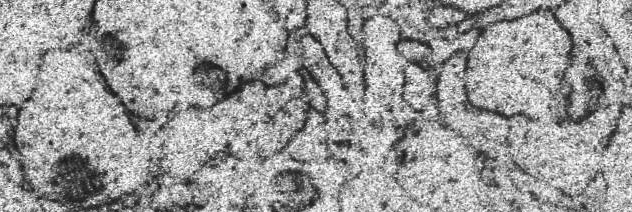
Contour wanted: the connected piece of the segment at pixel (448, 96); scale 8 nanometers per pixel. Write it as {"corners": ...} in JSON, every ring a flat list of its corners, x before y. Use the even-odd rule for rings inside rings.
{"corners":[[459,52,453,58,449,58,441,70,436,85,436,99,439,105,441,117,445,120,445,124,457,132,469,146,477,148,485,158,489,160,497,160,507,144,507,130,509,130,509,120,501,114,493,114,493,112,483,112,483,110,475,110,467,98,465,98,465,90,463,90,463,72,467,68,467,54]]}

